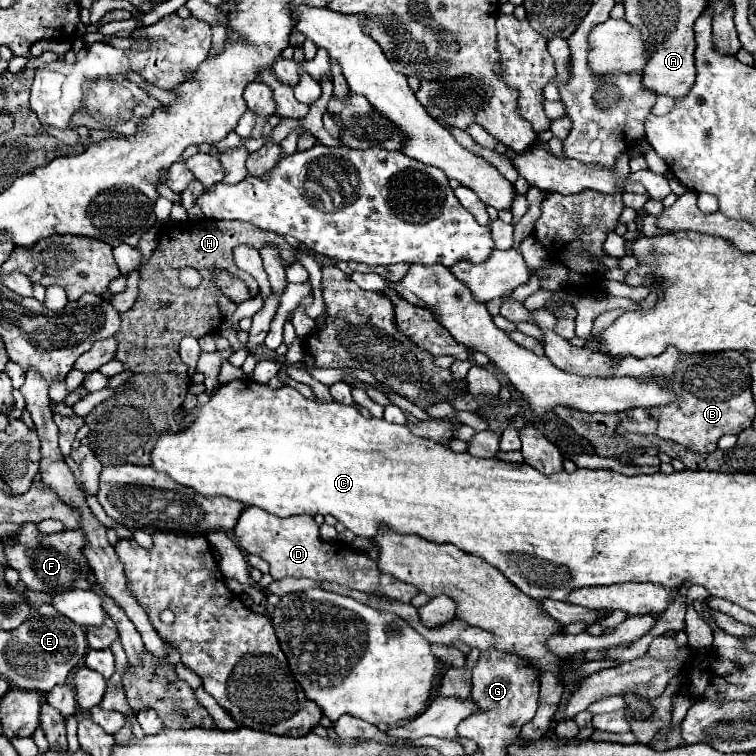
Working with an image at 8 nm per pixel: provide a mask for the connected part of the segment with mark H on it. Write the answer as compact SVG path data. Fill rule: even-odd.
M200 221L192 231L182 225L166 225L162 229L172 231L162 233L152 257L140 267L140 295L132 305L134 311L130 307L120 315L120 333L116 333L116 359L124 363L126 371L132 371L132 377L128 379L130 387L122 391L122 397L110 397L98 403L84 417L84 423L90 427L88 447L96 453L102 465L118 465L120 461L150 465L150 453L156 437L164 429L180 429L174 413L182 407L190 377L188 367L184 367L178 357L178 345L184 337L200 339L202 335L216 333L222 321L216 305L220 291L216 289L212 269L228 269L232 275L240 277L248 285L250 295L256 297L258 283L254 277L238 269L232 259L232 249L236 245L244 243L260 250L271 243L280 248L285 268L298 261L294 247L287 243L285 237L256 229L246 221ZM182 267L194 267L200 271L202 283L198 289L186 289L180 285L178 273Z

